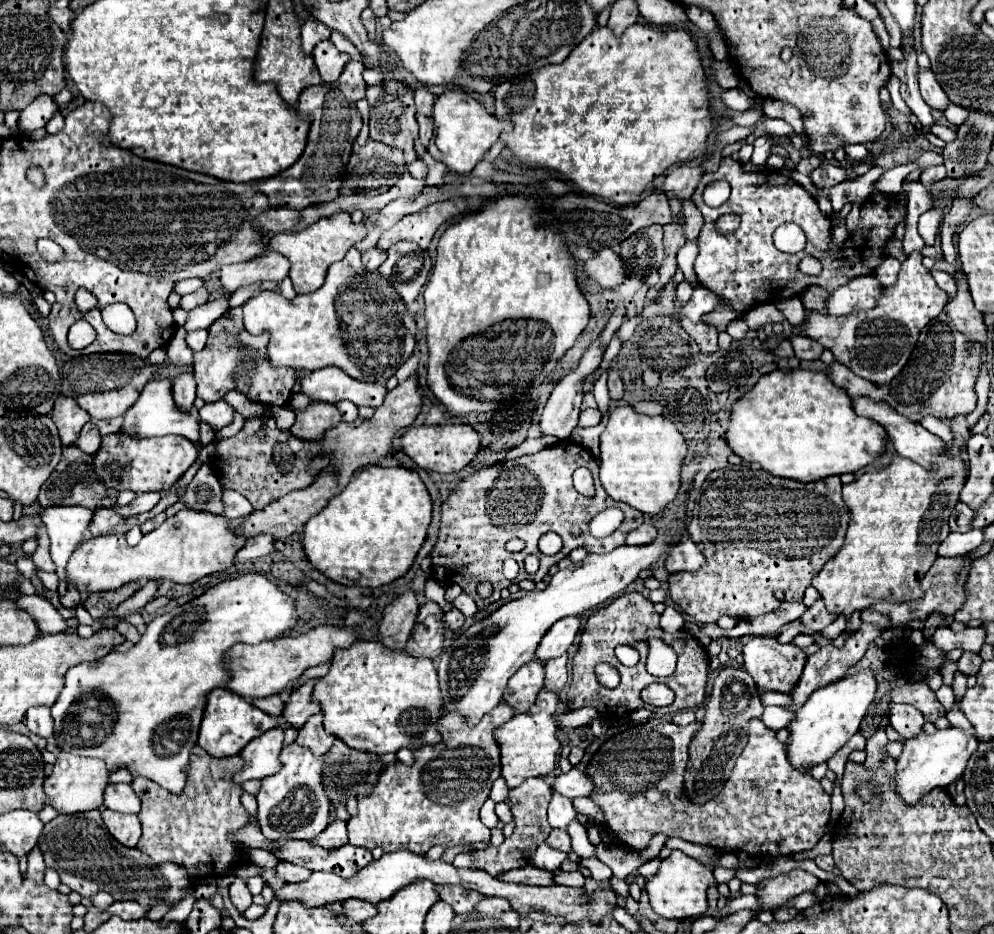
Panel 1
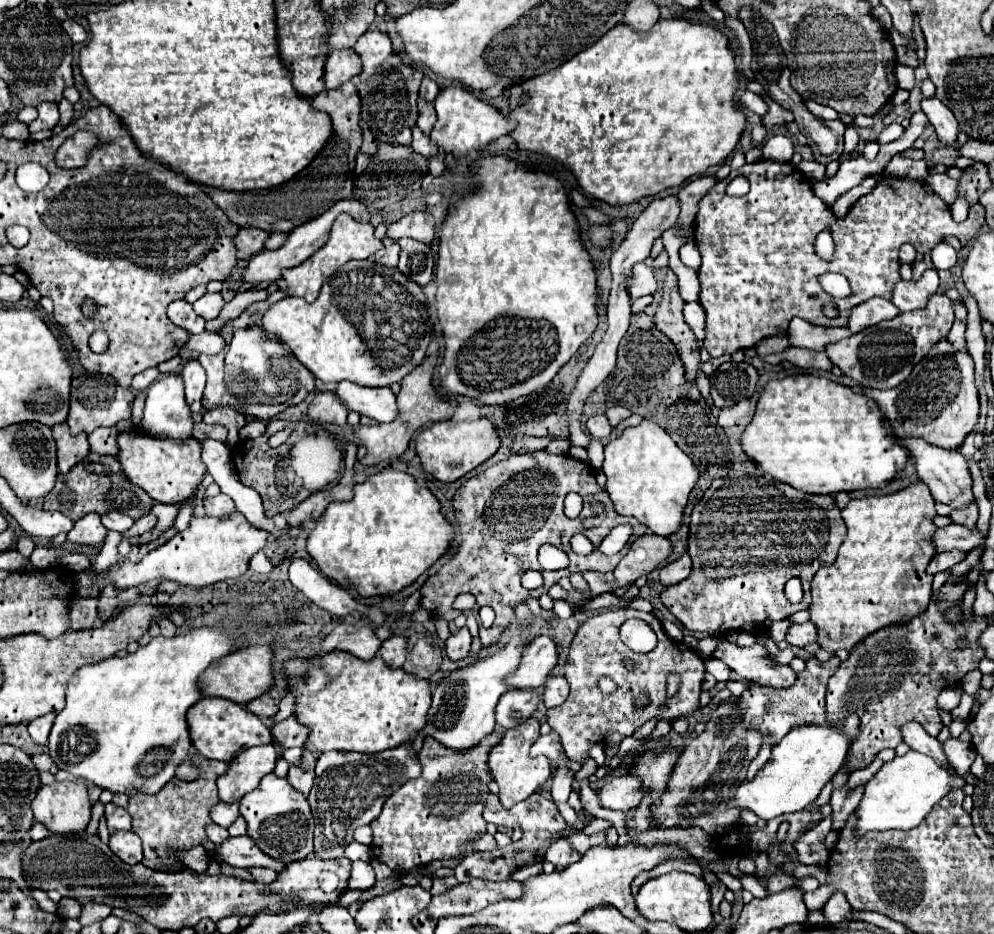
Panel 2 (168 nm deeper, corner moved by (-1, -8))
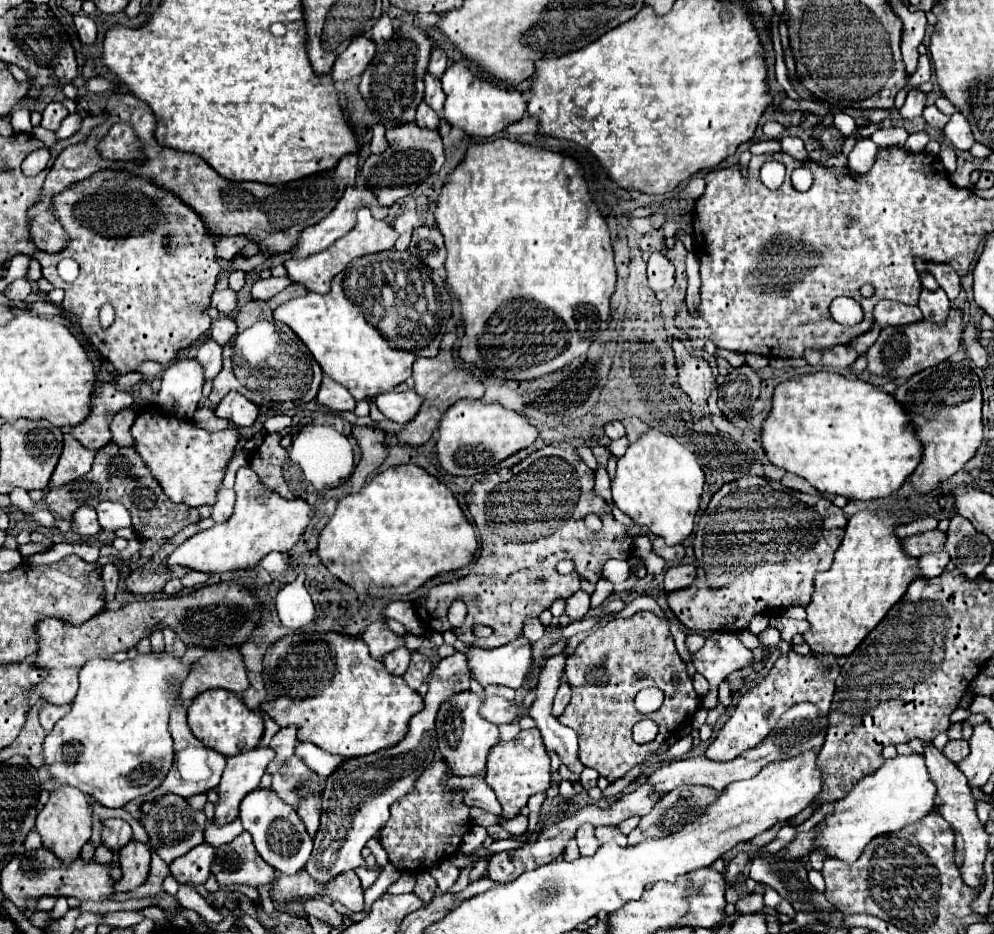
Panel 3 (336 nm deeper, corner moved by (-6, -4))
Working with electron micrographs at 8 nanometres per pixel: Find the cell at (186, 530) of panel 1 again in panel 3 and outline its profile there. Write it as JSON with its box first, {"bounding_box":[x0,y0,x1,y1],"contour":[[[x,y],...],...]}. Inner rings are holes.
{"bounding_box":[168,466,314,574],"contour":[[[242,466],[236,474],[236,480],[242,480],[242,484],[236,482],[234,514],[226,522],[214,524],[208,530],[200,530],[198,534],[190,536],[168,556],[168,566],[178,564],[204,574],[224,574],[256,566],[266,554],[274,550],[286,552],[298,542],[300,534],[314,516],[314,508],[304,500],[284,500],[278,494],[266,490],[250,466]]]}

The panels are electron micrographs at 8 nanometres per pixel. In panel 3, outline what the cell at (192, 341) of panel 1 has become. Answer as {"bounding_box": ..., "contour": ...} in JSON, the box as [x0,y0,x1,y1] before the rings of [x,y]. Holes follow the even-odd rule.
{"bounding_box":[210,316,236,346],"contour":[[[218,316],[218,318],[212,322],[210,338],[216,340],[220,346],[224,346],[234,334],[236,334],[236,322],[234,322],[230,316]]]}

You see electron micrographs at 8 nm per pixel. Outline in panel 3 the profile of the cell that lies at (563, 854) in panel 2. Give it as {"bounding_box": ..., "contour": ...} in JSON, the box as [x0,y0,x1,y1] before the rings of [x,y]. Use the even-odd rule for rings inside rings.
{"bounding_box":[576,824,600,856],"contour":[[[584,824],[582,828],[578,828],[576,842],[580,848],[580,856],[592,856],[600,846],[598,840],[594,838],[594,826],[592,824]]]}

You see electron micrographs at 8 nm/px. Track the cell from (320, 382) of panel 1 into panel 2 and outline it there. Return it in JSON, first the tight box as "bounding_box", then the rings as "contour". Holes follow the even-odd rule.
{"bounding_box":[335,382,399,422],"contour":[[[339,382],[335,386],[335,394],[349,406],[349,410],[377,422],[393,422],[399,414],[397,398],[391,388],[365,388],[353,382]]]}

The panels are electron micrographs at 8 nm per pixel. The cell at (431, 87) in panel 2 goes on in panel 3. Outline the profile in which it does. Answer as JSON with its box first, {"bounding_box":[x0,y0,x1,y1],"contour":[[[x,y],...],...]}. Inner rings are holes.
{"bounding_box":[428,48,448,78],"contour":[[[438,48],[432,50],[432,56],[430,56],[430,68],[428,72],[434,76],[434,78],[440,78],[444,72],[446,72],[448,64],[446,64],[446,54]]]}

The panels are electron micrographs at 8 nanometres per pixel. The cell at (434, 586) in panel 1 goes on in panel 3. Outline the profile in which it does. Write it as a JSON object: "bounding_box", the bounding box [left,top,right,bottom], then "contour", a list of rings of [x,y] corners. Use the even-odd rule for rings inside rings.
{"bounding_box":[454,636,532,690],"contour":[[[524,636],[492,650],[466,646],[460,640],[454,648],[468,654],[470,670],[482,686],[502,684],[516,690],[532,672],[532,644]]]}

